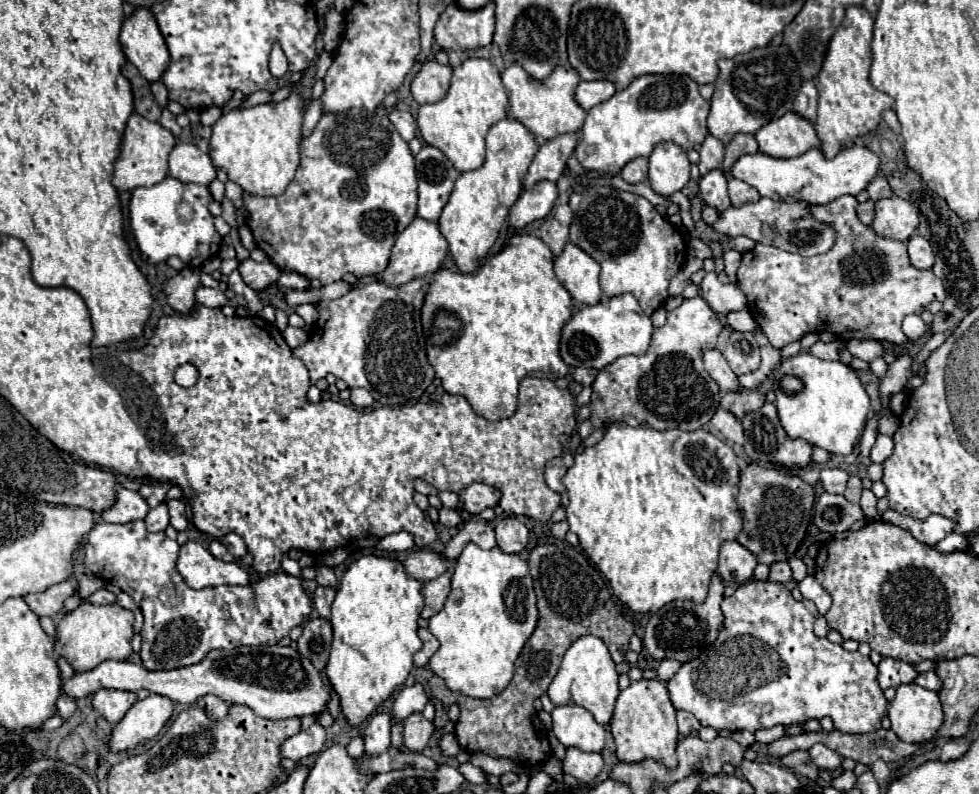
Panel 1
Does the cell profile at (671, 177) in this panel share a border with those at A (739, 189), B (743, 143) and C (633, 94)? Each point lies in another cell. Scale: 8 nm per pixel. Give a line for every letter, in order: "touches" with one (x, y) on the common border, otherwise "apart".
A: apart
B: apart
C: touches (670, 141)

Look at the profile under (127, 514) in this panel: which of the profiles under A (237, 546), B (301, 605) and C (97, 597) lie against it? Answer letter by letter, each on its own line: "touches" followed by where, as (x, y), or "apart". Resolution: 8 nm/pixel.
A: apart
B: touches (123, 523)
C: apart

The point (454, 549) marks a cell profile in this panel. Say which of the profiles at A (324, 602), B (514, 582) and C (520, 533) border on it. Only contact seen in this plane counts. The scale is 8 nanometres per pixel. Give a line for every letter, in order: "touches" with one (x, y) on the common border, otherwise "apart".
A: apart
B: touches (475, 544)
C: touches (495, 533)

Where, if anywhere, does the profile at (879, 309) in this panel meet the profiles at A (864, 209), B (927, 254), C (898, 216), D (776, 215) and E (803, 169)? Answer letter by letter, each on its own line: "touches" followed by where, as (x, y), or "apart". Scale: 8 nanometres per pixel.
A: touches (858, 217)
B: touches (909, 259)
C: touches (884, 237)
D: touches (799, 253)
E: touches (833, 199)

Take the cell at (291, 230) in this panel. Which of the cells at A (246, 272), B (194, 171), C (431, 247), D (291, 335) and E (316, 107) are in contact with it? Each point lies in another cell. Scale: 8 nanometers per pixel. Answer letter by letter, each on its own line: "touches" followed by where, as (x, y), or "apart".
A: touches (275, 265)
B: apart
C: touches (394, 243)
D: apart
E: touches (313, 127)

